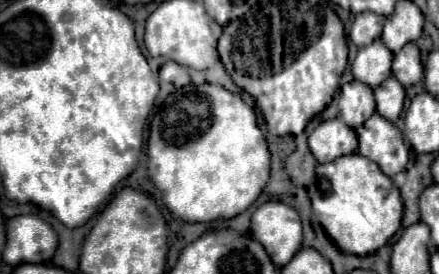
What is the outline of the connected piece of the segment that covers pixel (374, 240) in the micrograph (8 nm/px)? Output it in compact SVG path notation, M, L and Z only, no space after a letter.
M349 153L331 163L317 165L315 181L309 185L311 206L320 225L331 241L345 253L371 255L397 233L401 227L403 201L393 181L379 171L379 167L359 155Z

